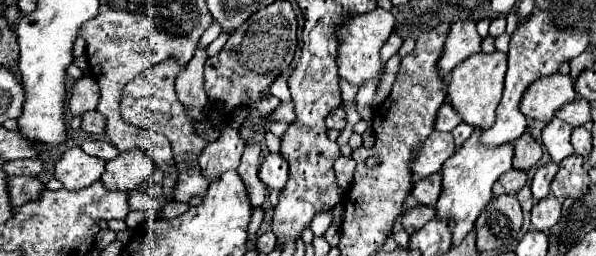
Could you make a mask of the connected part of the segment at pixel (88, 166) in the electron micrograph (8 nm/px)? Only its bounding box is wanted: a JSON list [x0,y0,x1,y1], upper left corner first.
[55,147,105,189]

